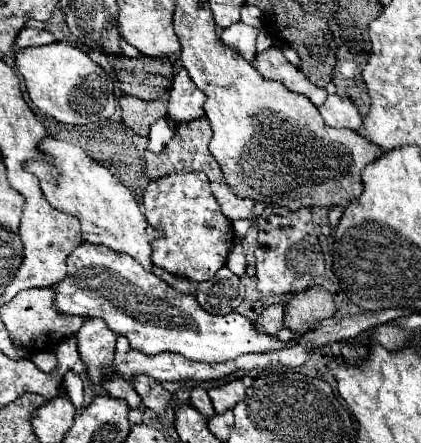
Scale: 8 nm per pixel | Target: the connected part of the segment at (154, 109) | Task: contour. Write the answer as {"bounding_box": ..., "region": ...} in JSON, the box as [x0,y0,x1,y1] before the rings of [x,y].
{"bounding_box":[119,95,167,137],"region":[[[123,95],[119,99],[121,107],[121,121],[135,129],[135,133],[143,133],[143,137],[149,137],[149,127],[167,117],[167,95],[163,95],[157,101],[143,101],[133,95]]]}

